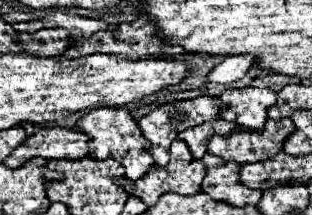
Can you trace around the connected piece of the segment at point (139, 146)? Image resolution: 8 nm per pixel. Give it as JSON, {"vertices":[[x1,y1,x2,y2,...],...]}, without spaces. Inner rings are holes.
{"vertices":[[98,107,98,109,92,109,90,113,86,113,76,123,76,129,90,137,90,155,94,159,108,159,108,157,116,159,126,169,128,179,140,179,142,173,148,171,150,165,154,165,154,159,152,159,152,155,148,151,148,147,150,147,148,139,144,139,142,131,138,129,136,119,132,119,132,115,122,107]]}

